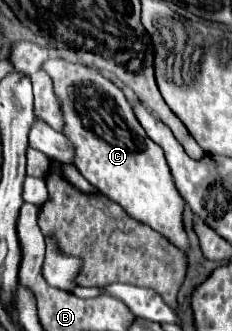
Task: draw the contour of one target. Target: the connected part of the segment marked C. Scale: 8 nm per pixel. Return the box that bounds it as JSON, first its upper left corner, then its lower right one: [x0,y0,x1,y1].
[43,57,189,251]

